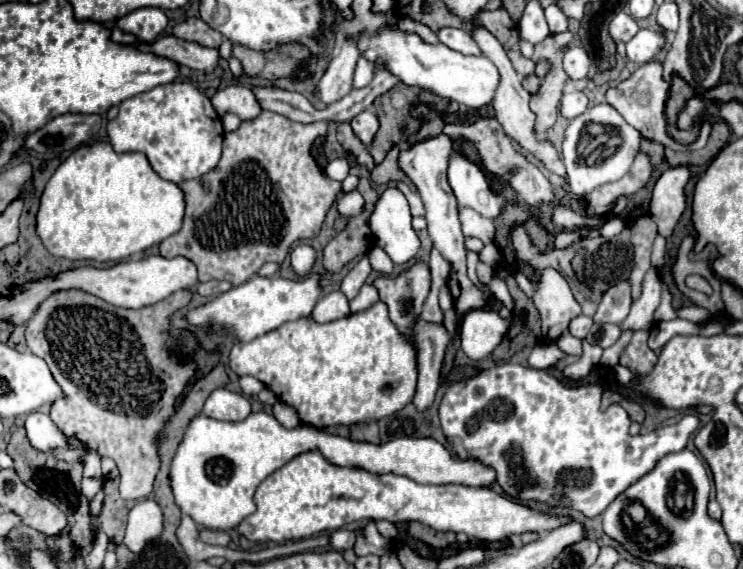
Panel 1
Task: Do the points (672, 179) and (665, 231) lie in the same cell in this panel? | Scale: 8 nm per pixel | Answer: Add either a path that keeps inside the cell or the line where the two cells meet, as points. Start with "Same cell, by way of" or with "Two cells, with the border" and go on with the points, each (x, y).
Same cell, by way of (665, 205)

